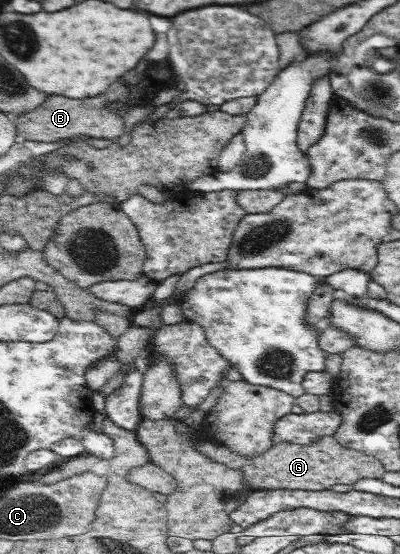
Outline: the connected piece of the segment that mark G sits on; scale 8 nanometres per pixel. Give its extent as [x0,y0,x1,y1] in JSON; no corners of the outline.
[195,435,383,491]

